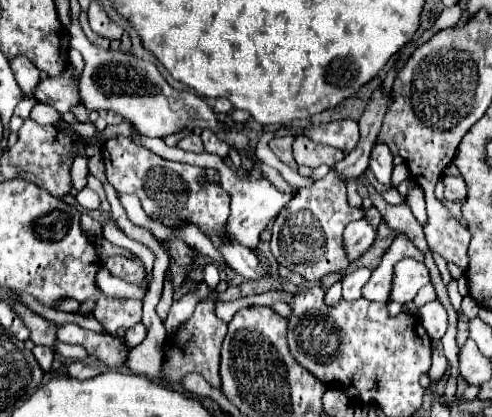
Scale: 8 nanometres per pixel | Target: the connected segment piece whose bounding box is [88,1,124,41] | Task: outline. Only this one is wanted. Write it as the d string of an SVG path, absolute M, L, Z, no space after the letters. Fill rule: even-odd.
M90 1L88 19L90 19L90 27L92 27L98 35L102 35L102 37L106 37L106 39L110 39L110 41L122 37L122 31L124 31L124 29L122 29L120 25L116 25L116 23L110 21L110 17L106 15L106 11L102 9L102 5L100 5L98 1Z

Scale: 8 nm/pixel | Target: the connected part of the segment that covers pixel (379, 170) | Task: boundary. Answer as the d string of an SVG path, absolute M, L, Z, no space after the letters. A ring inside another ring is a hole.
M376 143L370 155L370 169L374 173L374 177L378 179L378 183L384 185L394 185L392 183L392 155L388 147L382 147L382 143Z

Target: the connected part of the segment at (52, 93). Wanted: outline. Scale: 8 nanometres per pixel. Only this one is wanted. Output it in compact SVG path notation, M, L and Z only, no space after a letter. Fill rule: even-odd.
M66 69L58 79L40 79L34 89L34 97L40 103L54 107L58 113L68 113L80 103L78 85L72 81L72 69Z

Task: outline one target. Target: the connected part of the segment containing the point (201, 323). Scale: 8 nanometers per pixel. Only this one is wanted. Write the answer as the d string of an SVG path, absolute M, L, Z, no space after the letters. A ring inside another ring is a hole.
M216 299L200 301L196 305L192 319L186 325L182 325L176 335L166 339L162 373L170 385L178 385L186 373L200 373L212 387L216 387L216 389L220 387L218 365L220 365L220 345L226 335L226 323L222 323L214 315L214 305L216 305Z

